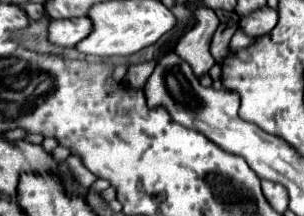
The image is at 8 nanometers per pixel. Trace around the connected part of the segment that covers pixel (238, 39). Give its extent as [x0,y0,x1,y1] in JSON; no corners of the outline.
[230,28,255,51]

